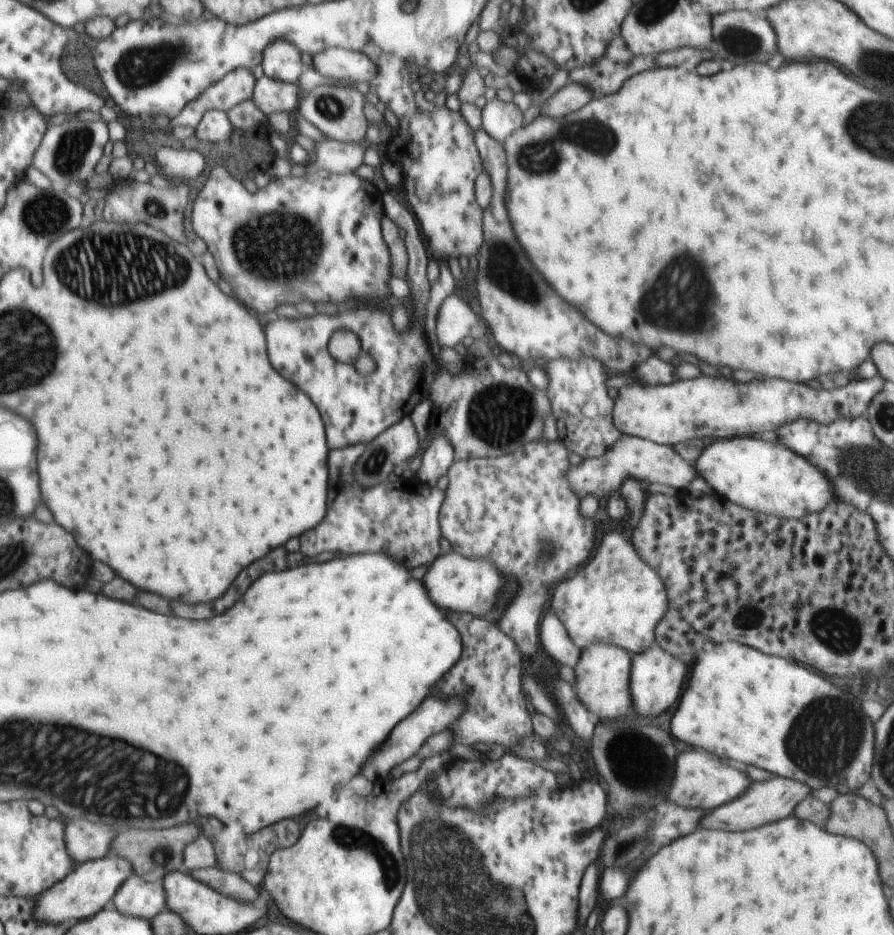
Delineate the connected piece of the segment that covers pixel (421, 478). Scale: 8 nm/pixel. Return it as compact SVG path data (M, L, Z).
M442 434L438 435L425 446L415 480L429 487L436 487L438 480L447 474L454 460L453 446L449 439Z

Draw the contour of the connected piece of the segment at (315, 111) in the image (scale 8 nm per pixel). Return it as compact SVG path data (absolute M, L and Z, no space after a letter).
M318 85L304 94L304 99L300 102L298 110L299 114L310 124L316 126L324 136L343 143L351 143L364 138L369 124L364 116L364 103L365 96L351 86Z

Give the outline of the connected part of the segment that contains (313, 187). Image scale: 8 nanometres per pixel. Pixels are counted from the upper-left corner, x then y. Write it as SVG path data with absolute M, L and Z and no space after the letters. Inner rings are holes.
M222 162L222 166L212 170L205 186L200 190L196 202L193 204L192 228L197 236L204 240L208 250L215 256L218 272L232 286L234 296L238 300L244 300L244 304L248 304L248 308L256 310L258 314L266 314L266 312L272 312L274 308L279 308L280 305L288 305L290 302L300 302L300 300L334 302L336 306L342 306L344 302L348 302L352 298L384 302L391 292L388 287L388 278L392 274L391 254L388 245L383 240L381 229L382 215L384 215L382 195L376 189L373 189L370 183L361 180L353 172L339 175L320 169L300 177L272 178L265 187L257 189L256 192L249 192L242 182L231 176L225 168L225 162Z

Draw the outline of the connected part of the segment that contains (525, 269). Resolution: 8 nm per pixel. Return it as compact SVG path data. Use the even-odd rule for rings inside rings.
M482 127L475 130L474 138L483 170L490 175L493 186L490 206L483 211L483 243L476 256L478 261L476 292L478 292L481 316L495 342L498 343L502 351L516 354L518 358L527 361L534 358L547 358L549 361L558 357L577 359L581 356L589 356L594 360L600 360L600 364L603 364L604 368L612 368L612 372L632 372L632 368L638 368L644 360L648 360L648 356L652 356L652 352L648 352L650 348L636 348L636 344L620 344L620 340L608 340L608 335L605 332L602 332L589 320L584 320L584 316L578 310L564 304L564 300L560 300L560 296L556 296L556 292L552 292L552 288L548 288L544 278L540 274L536 274L534 266L530 264L526 254L520 252L520 246L516 252L516 236L514 236L512 226L508 222L507 208L504 208L506 204L504 200L505 188L507 187L505 148Z

